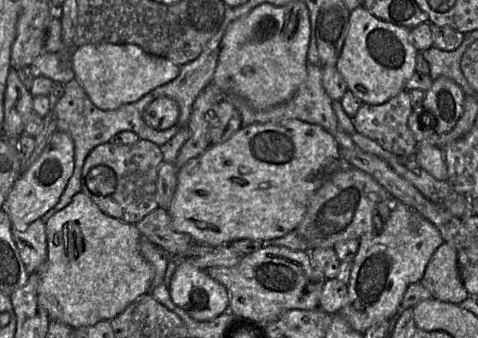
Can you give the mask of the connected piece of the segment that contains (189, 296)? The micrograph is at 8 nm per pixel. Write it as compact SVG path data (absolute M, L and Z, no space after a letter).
M179 262L169 286L174 304L185 310L197 321L209 321L224 313L230 301L230 294L225 286L214 280L206 270L187 262Z

